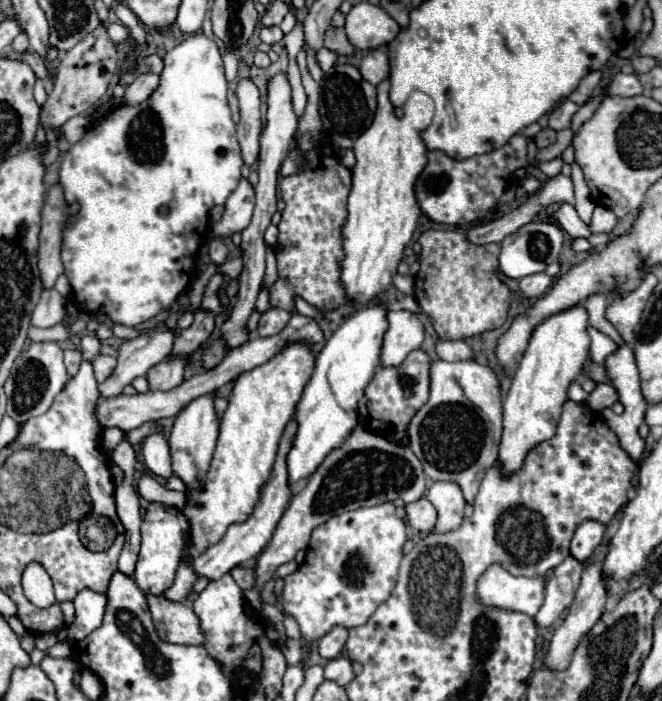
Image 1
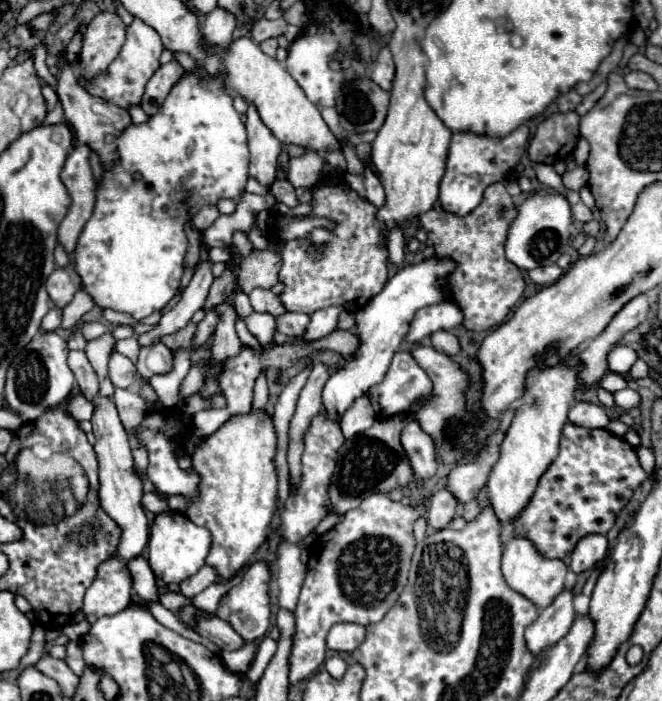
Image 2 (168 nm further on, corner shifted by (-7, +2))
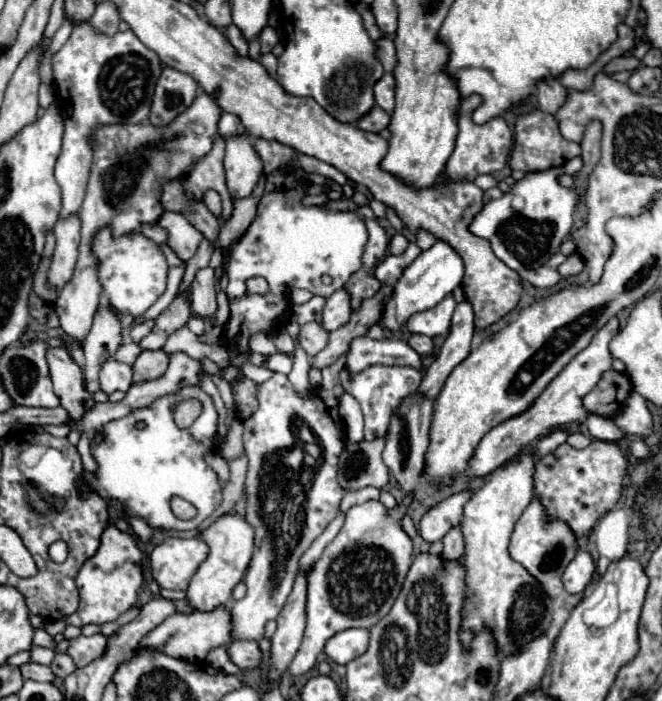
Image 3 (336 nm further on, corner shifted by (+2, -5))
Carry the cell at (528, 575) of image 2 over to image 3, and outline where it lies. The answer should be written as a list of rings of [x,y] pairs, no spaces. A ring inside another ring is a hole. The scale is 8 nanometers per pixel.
[[[533,496],[529,506],[525,508],[523,516],[515,524],[511,544],[509,544],[511,558],[517,560],[519,564],[523,564],[527,568],[527,572],[533,574],[543,584],[545,592],[551,598],[557,598],[563,592],[563,582],[561,582],[563,570],[571,562],[571,558],[575,558],[577,550],[579,550],[577,536],[567,526],[567,522],[557,520],[557,518],[549,518],[545,506],[539,502],[537,496]]]

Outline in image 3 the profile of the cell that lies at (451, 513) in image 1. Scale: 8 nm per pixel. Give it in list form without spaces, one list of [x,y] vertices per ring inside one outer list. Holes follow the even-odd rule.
[[[611,318],[611,320],[593,336],[591,344],[589,344],[585,350],[581,350],[581,352],[553,378],[553,382],[545,388],[545,392],[535,400],[535,404],[533,404],[527,412],[523,412],[523,414],[519,414],[519,416],[515,416],[515,418],[511,418],[511,420],[499,424],[497,428],[493,428],[493,430],[481,440],[481,444],[477,446],[477,450],[475,450],[475,454],[473,454],[473,458],[471,458],[467,470],[469,470],[471,474],[475,474],[475,476],[485,476],[485,474],[493,472],[495,468],[499,468],[505,460],[509,460],[509,458],[513,458],[515,454],[519,454],[521,448],[531,446],[537,438],[541,438],[543,434],[551,432],[551,428],[563,428],[563,426],[567,426],[567,424],[571,424],[571,422],[579,422],[579,420],[585,422],[585,420],[587,420],[587,412],[585,412],[581,400],[583,400],[583,396],[585,396],[587,392],[591,392],[591,390],[597,386],[601,374],[611,368],[613,358],[611,358],[611,354],[609,354],[609,342],[611,342],[611,338],[613,338],[617,332],[619,332],[619,320],[617,320],[617,318]]]

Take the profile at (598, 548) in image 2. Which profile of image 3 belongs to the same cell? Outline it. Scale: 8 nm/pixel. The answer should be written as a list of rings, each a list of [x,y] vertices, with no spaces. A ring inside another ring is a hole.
[[[579,550],[577,556],[571,560],[571,564],[565,568],[565,574],[563,574],[565,590],[569,594],[583,592],[585,586],[591,582],[593,572],[595,572],[595,562],[593,562],[591,554],[585,550]]]

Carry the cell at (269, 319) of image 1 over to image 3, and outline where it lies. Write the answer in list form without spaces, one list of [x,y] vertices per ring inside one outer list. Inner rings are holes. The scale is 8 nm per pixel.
[[[309,322],[305,326],[301,326],[299,332],[299,342],[303,346],[303,350],[313,358],[315,354],[319,354],[325,346],[327,346],[327,338],[329,332],[323,330],[323,326],[319,322]]]

